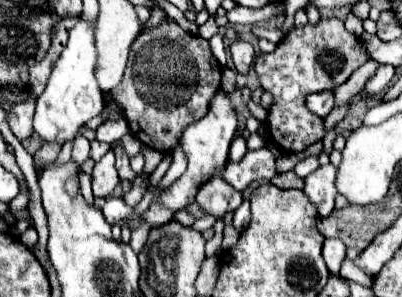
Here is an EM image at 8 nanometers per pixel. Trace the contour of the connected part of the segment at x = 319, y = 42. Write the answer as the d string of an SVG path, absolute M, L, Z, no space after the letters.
M321 18L315 26L305 24L301 28L293 28L271 54L261 54L255 60L255 72L259 76L261 88L265 92L269 92L273 96L273 104L267 110L267 120L265 120L265 128L267 128L267 140L277 144L277 148L285 154L299 154L303 152L309 144L321 140L325 136L325 128L323 126L324 119L313 114L306 107L305 101L307 94L313 92L323 92L323 90L333 90L337 86L341 86L353 70L357 70L363 62L367 62L365 52L359 48L359 38L351 36L343 22L339 18Z

